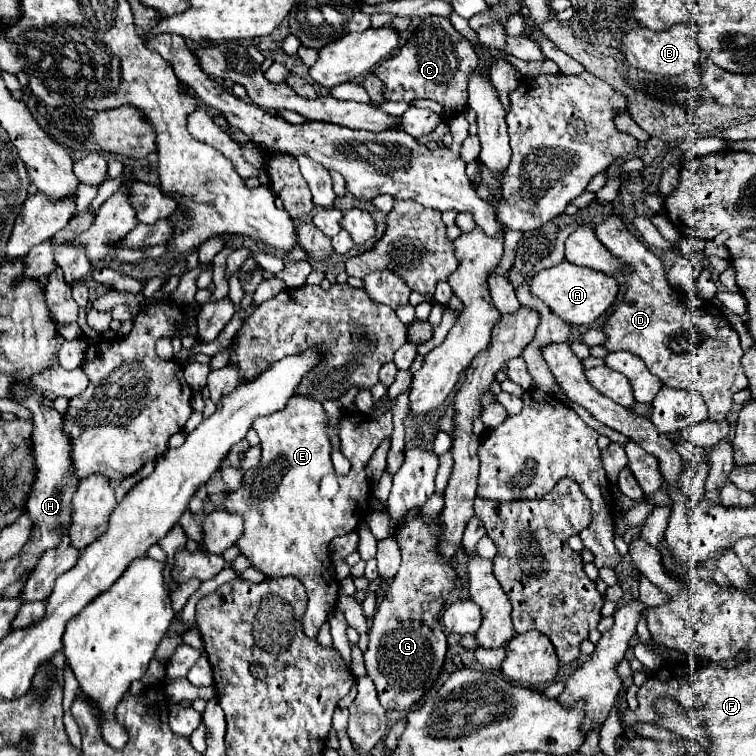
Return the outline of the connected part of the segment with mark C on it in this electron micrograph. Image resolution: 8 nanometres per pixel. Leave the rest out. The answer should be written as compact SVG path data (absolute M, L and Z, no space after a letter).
M425 17L411 39L389 59L381 61L373 73L385 83L387 101L433 99L445 107L445 117L467 109L467 77L477 65L477 55L469 39L461 39L457 29L445 17Z

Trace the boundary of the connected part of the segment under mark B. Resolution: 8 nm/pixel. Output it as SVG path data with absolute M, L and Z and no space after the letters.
M677 23L671 29L661 31L661 33L649 31L647 27L637 27L623 37L623 53L629 65L637 69L659 73L659 75L681 75L689 71L691 67L695 67L699 61L699 47L695 39L697 37L695 37L693 23Z

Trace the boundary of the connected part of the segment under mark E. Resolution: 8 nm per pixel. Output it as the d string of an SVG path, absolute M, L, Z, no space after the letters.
M295 395L289 399L289 405L283 411L273 415L261 417L253 423L263 447L263 457L257 467L251 467L243 475L243 487L239 491L229 493L225 501L225 509L233 513L241 513L245 517L245 531L243 537L237 541L241 555L251 559L253 567L263 571L267 577L283 577L293 575L297 577L307 589L307 613L303 617L305 635L317 637L317 631L323 621L333 613L337 599L339 599L339 583L331 569L329 557L329 541L337 535L351 533L359 527L359 523L369 513L369 481L365 475L367 461L379 447L379 443L391 435L393 431L393 407L395 399L389 401L389 409L381 419L371 419L359 411L343 411L339 423L339 441L343 455L351 461L351 471L345 477L335 475L331 463L331 447L329 447L329 433L325 431L325 409L321 403L309 399L309 395Z

